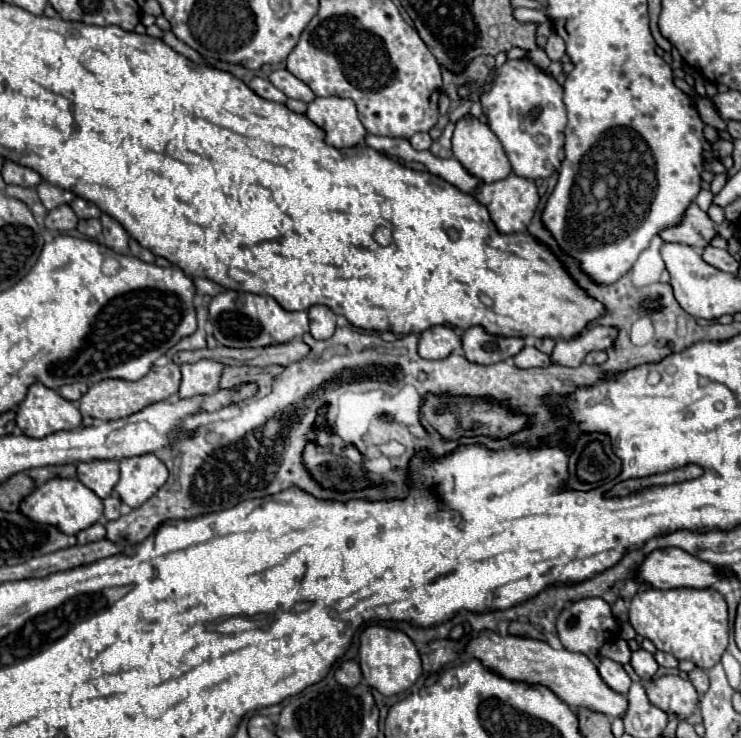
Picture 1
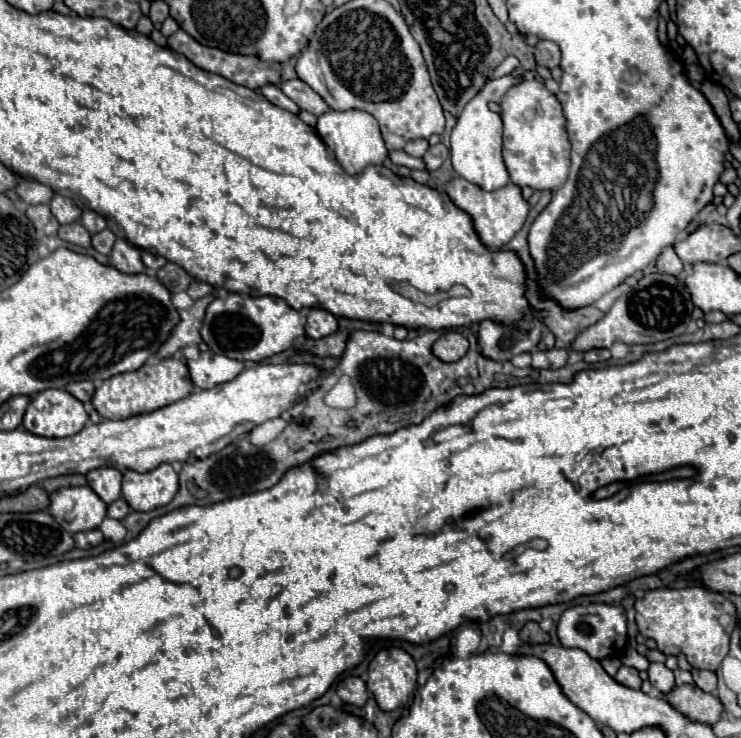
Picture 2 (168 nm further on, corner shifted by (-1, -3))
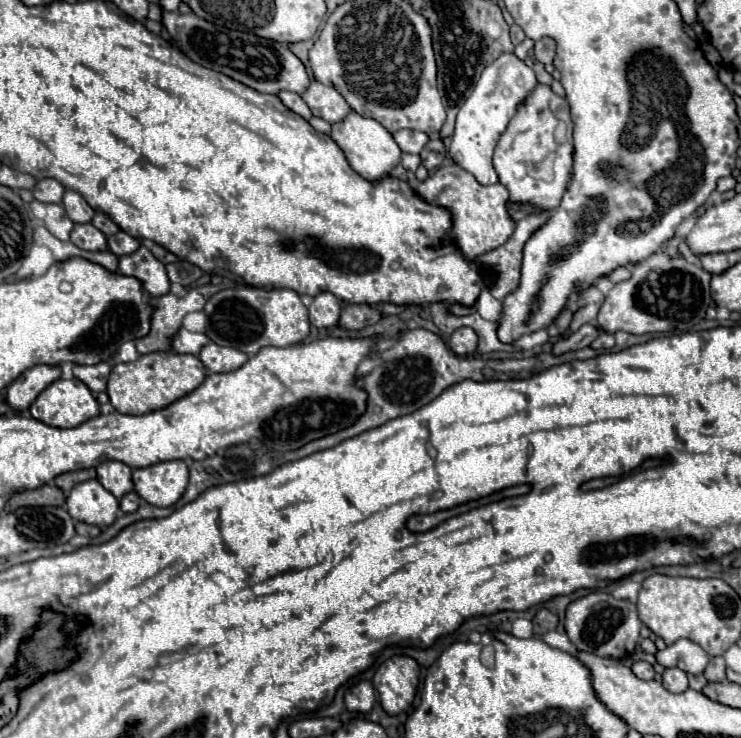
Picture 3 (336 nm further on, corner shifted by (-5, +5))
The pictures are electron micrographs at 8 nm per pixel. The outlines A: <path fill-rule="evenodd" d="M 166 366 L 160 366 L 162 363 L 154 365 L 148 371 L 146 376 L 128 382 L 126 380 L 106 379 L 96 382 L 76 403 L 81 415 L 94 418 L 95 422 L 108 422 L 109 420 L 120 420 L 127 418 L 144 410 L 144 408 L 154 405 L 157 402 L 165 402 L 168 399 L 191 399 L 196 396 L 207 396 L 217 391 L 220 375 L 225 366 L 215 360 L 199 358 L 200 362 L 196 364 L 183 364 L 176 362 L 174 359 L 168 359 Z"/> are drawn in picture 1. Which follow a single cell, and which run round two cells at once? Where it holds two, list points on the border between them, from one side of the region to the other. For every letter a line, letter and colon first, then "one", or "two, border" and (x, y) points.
A: two, border (179, 364), (180, 381), (176, 397)

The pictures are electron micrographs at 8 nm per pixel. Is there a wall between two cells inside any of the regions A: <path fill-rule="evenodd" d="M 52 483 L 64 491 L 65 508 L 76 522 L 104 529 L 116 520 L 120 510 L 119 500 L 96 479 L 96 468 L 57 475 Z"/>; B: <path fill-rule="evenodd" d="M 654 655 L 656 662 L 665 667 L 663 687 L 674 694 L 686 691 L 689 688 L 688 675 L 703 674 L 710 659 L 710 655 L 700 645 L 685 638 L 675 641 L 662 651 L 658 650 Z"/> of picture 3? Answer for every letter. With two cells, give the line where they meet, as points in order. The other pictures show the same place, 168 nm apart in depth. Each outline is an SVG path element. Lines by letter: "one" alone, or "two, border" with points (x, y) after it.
A: two, border (95, 479), (88, 478), (83, 482), (79, 482), (67, 496)
B: two, border (665, 668), (677, 666), (688, 674)

